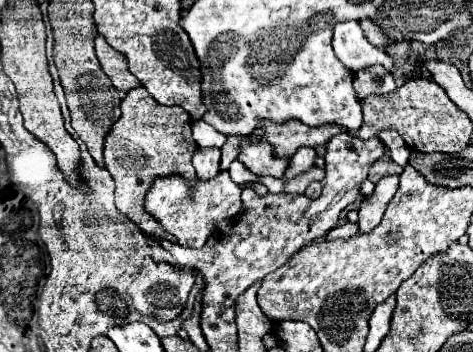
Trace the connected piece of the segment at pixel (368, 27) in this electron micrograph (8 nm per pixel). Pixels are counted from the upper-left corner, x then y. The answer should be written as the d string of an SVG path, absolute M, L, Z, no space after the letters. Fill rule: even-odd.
M363 19L363 21L361 21L361 27L363 27L363 33L365 33L367 41L373 43L375 47L383 47L383 45L389 43L389 37L387 37L387 35L381 31L381 27L375 25L371 19Z

